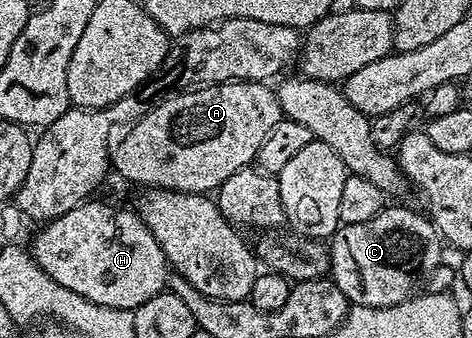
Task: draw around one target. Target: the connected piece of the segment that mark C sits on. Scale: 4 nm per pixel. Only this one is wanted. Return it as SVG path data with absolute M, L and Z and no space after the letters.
M386 206L368 222L341 224L328 241L327 247L331 279L339 286L339 290L343 290L343 294L353 306L362 304L368 308L386 308L389 304L408 300L418 291L417 267L420 264L427 264L426 266L432 269L443 263L443 256L441 256L443 241L434 228L433 221L428 215L419 216L407 208Z

